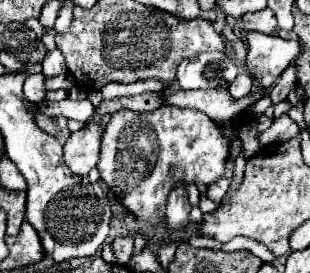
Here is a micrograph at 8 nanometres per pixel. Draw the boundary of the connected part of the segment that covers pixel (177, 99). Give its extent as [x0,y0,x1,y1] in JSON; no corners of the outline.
[159,89,265,125]

